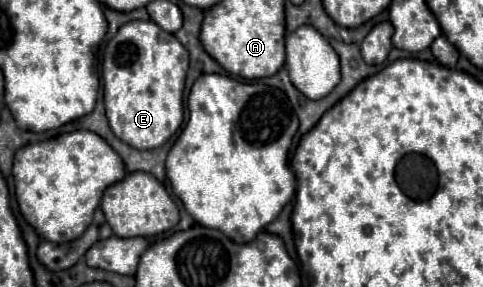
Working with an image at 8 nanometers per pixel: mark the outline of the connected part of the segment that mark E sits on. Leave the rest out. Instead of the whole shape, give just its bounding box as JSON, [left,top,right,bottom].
[102,20,188,150]

